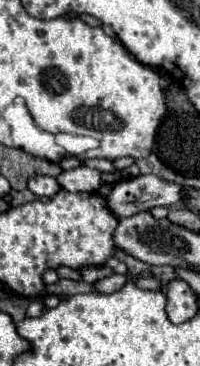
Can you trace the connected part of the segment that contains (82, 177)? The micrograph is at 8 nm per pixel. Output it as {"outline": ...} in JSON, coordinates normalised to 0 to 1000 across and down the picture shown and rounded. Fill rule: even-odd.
{"outline":[[[380,456],[350,467],[320,467],[300,484],[280,484],[290,500],[360,527],[430,522],[430,527],[480,527],[510,505],[500,495],[500,467],[450,462],[450,456]]]}

